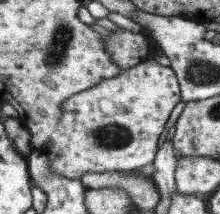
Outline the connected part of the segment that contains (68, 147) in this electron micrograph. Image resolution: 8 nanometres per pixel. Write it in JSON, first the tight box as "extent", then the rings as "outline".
{"extent":[39,58,180,179],"outline":[[[149,58],[148,60],[142,61],[141,63],[135,64],[133,67],[129,67],[115,75],[115,77],[104,79],[97,85],[86,89],[85,91],[73,94],[71,97],[65,99],[65,103],[61,103],[61,117],[58,123],[56,133],[52,135],[49,142],[44,145],[44,149],[39,149],[48,163],[48,169],[55,175],[60,175],[65,179],[77,179],[84,173],[101,173],[102,171],[127,171],[137,169],[143,166],[151,165],[156,154],[157,141],[159,141],[159,135],[163,131],[163,126],[166,124],[167,118],[170,116],[171,111],[175,108],[175,105],[180,100],[178,88],[178,81],[176,80],[174,71],[169,67],[163,67],[159,65],[155,60]]]}

